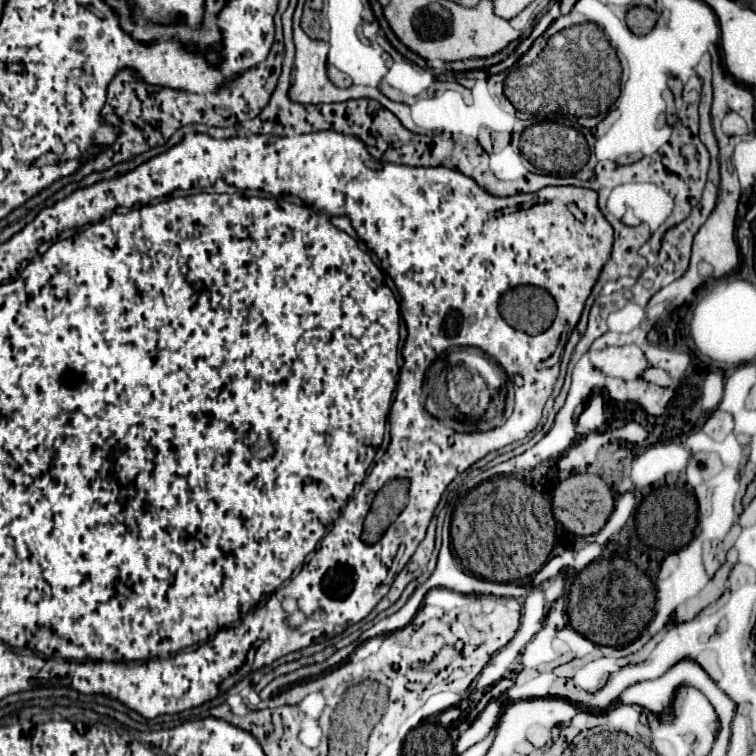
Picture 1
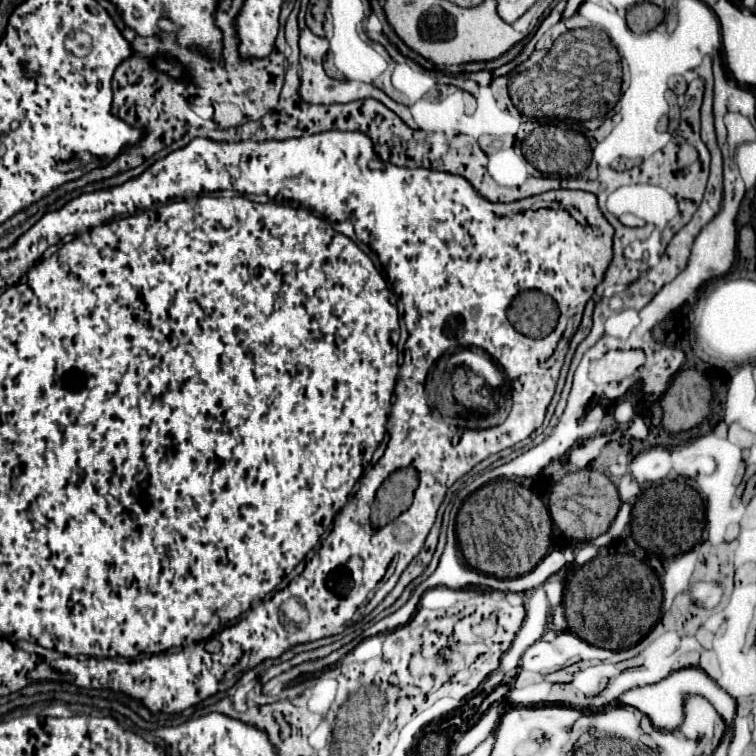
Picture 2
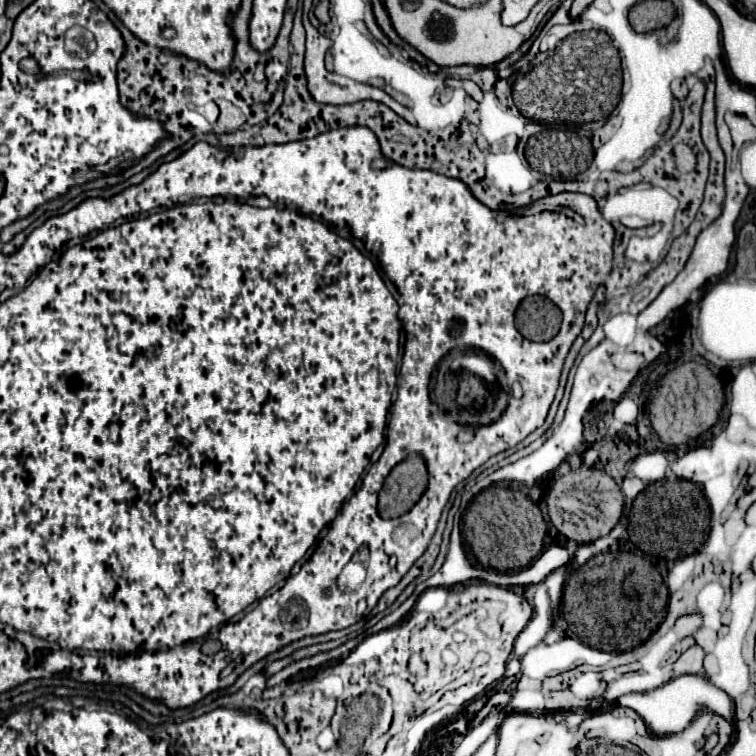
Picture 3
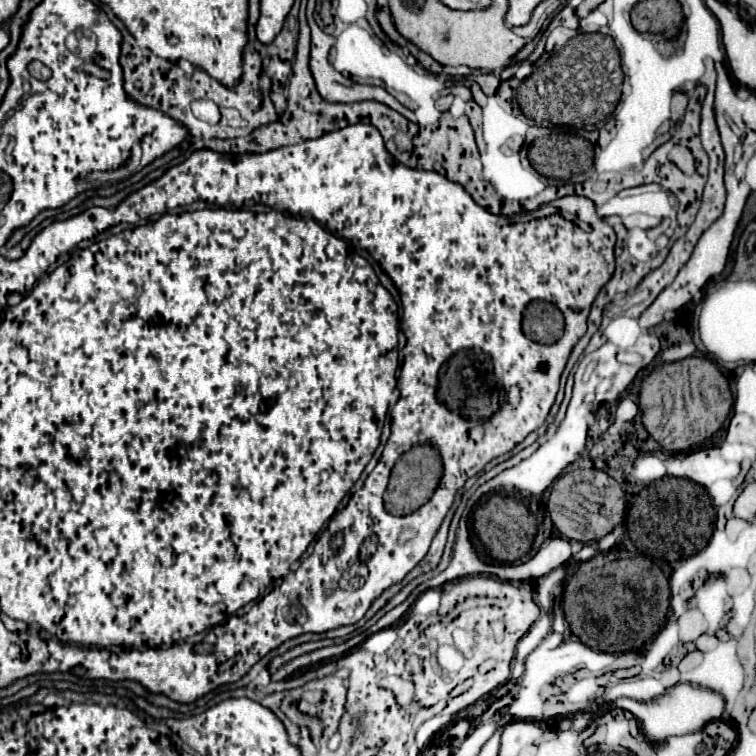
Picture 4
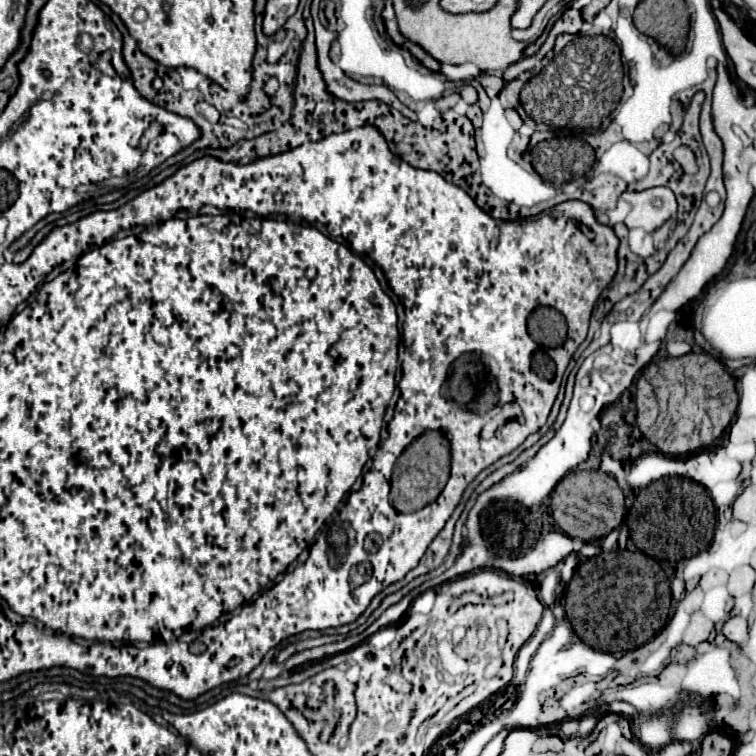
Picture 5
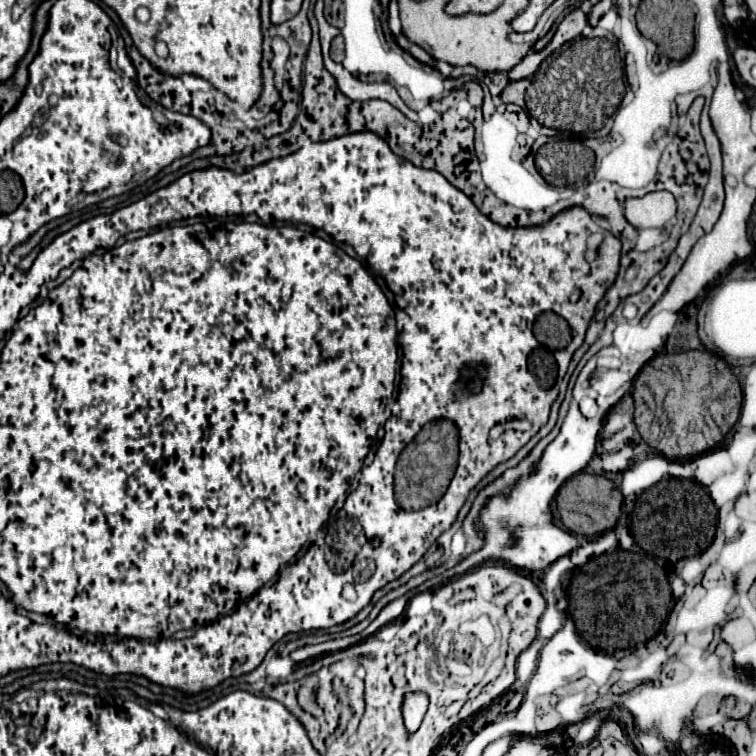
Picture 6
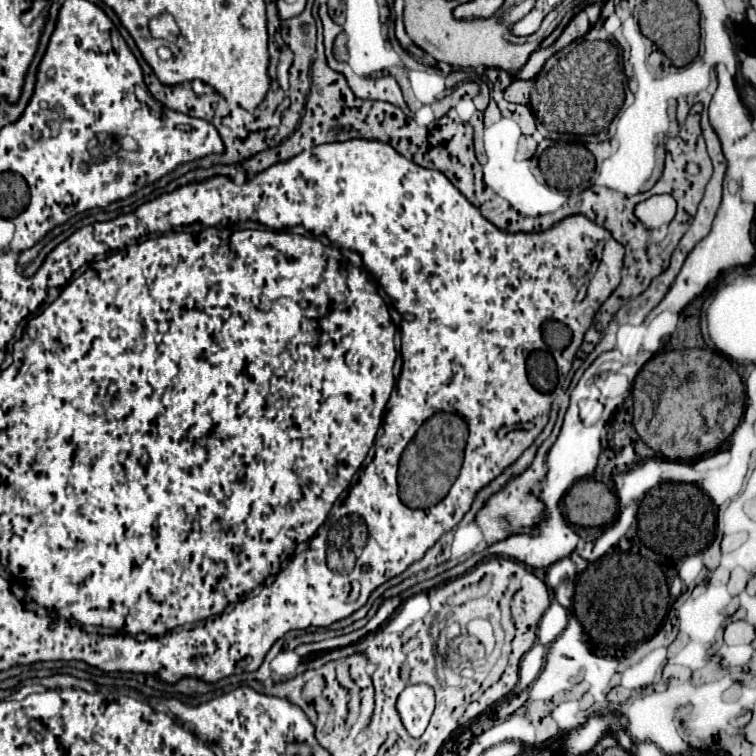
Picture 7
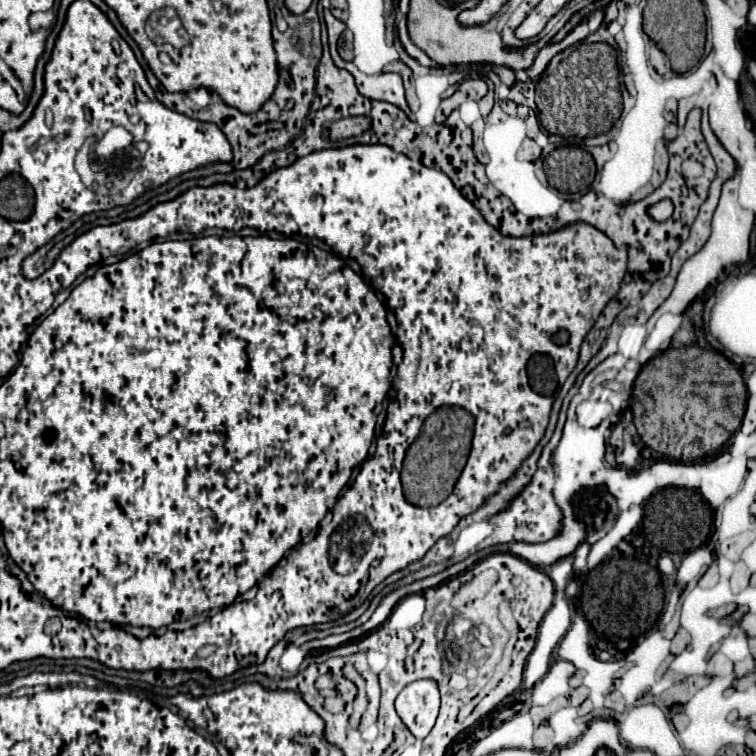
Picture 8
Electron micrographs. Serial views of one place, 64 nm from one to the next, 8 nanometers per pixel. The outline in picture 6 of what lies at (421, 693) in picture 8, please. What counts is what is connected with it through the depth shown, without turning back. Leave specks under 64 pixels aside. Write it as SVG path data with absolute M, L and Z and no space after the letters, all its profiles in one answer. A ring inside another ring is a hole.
M408 694L404 698L404 706L402 706L402 714L404 714L404 724L408 732L418 730L422 716L428 708L428 698L426 694Z

